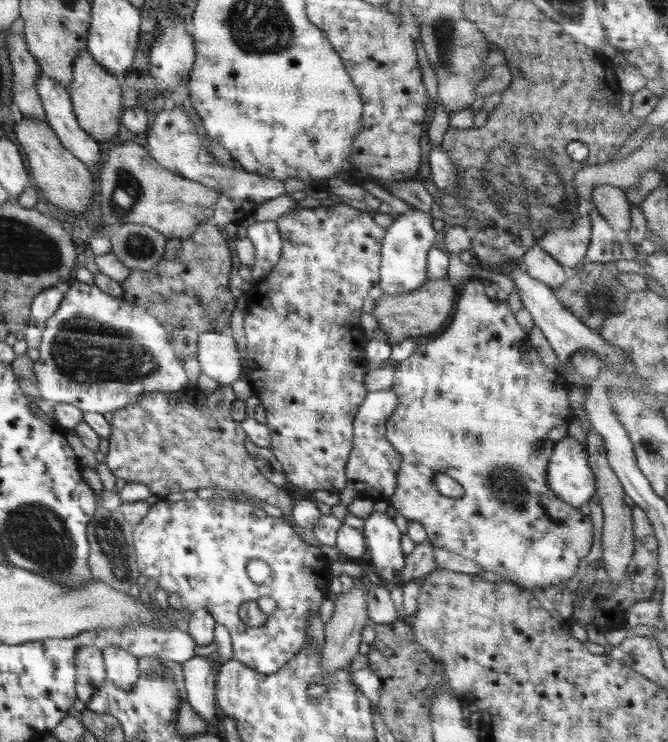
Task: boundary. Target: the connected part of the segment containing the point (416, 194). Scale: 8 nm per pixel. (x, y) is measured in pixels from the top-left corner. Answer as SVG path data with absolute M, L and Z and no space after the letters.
M431 103L426 112L424 132L422 132L422 138L420 139L420 148L422 148L422 162L420 162L420 168L418 168L418 174L414 179L408 181L396 181L391 183L388 192L404 200L408 205L412 205L414 209L425 211L426 213L434 211L434 199L428 193L426 187L424 187L424 180L430 176L430 166L428 166L428 154L432 149L430 140L428 137L428 127L433 118L434 110L437 104Z

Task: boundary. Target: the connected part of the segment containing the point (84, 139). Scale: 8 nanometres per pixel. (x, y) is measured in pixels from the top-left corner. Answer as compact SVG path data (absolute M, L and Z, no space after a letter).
M40 72L36 90L44 108L46 122L52 127L59 142L88 169L100 165L102 156L99 144L78 125L68 88Z

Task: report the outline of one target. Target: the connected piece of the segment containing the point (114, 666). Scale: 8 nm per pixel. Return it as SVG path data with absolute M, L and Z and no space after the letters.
M108 645L102 651L107 678L113 680L120 690L132 690L140 676L137 658L126 649L114 645Z

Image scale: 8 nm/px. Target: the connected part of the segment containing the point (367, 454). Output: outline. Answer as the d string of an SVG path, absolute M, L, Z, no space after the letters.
M392 388L367 393L360 405L353 424L353 447L345 468L345 475L356 490L358 496L378 500L387 500L394 494L397 485L397 471L401 465L401 454L385 437L387 422L399 405L396 393Z

